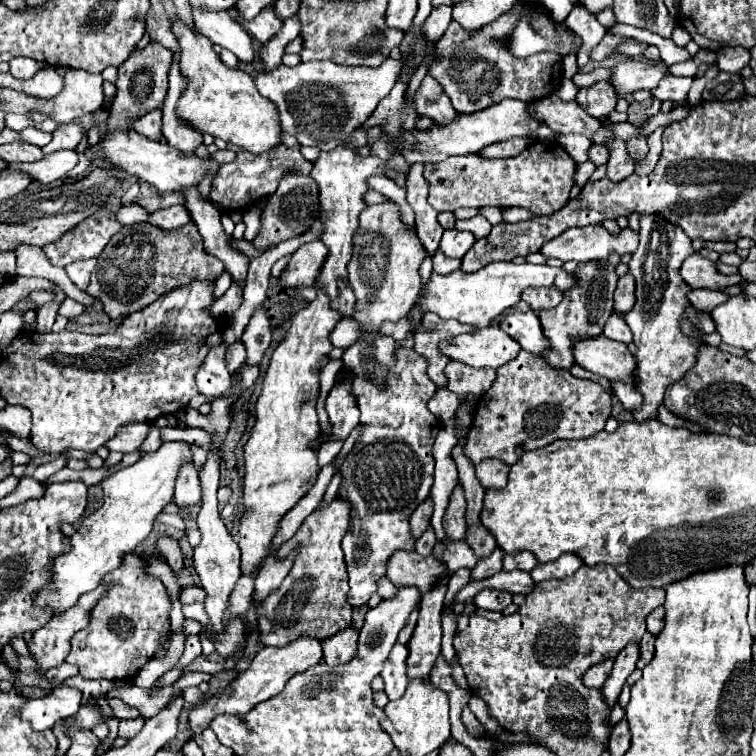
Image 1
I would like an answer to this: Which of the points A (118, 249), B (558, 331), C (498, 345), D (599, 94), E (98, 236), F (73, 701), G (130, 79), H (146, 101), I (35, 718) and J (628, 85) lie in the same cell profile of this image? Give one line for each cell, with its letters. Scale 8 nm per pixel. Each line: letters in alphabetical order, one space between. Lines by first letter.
A
B
C
D
E
F I
G H
J

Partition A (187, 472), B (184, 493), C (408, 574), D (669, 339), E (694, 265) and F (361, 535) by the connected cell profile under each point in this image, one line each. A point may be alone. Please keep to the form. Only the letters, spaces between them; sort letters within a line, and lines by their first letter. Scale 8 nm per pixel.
A B
C
D
E
F

